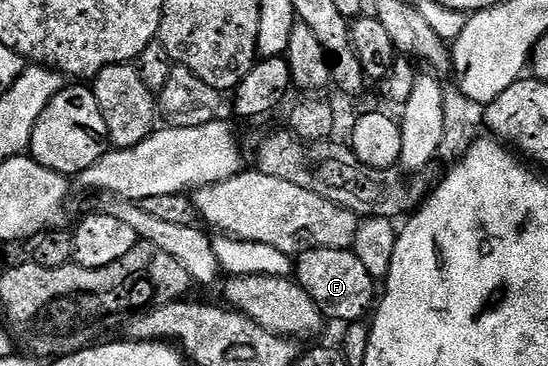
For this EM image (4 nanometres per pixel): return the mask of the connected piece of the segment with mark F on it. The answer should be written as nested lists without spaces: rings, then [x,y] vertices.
[[[313,248],[300,253],[296,257],[296,281],[311,296],[327,321],[342,320],[343,325],[365,321],[376,304],[374,276],[368,274],[360,258],[356,258],[354,251],[348,248]]]

